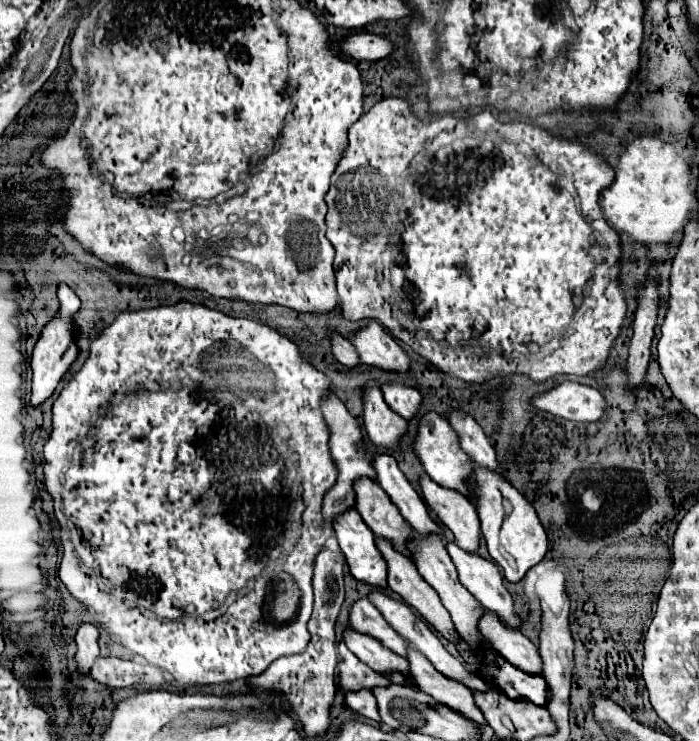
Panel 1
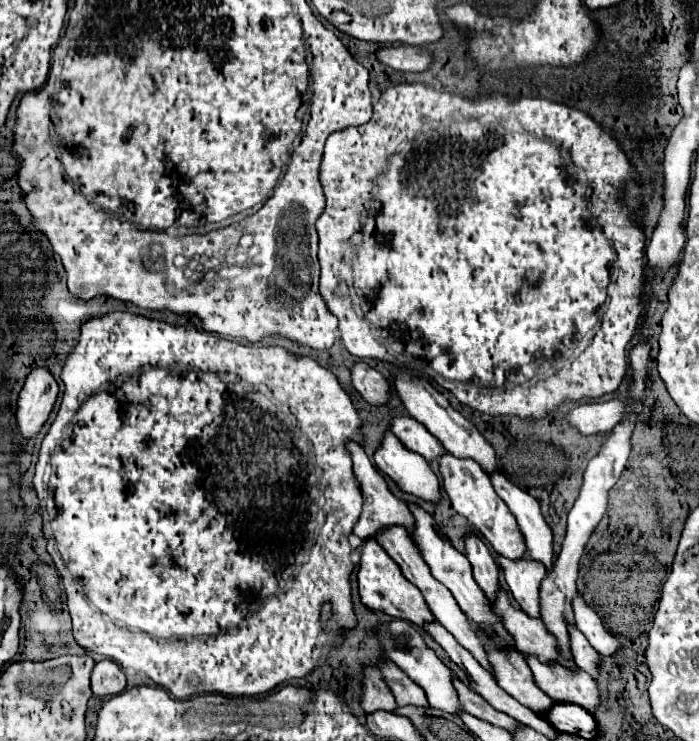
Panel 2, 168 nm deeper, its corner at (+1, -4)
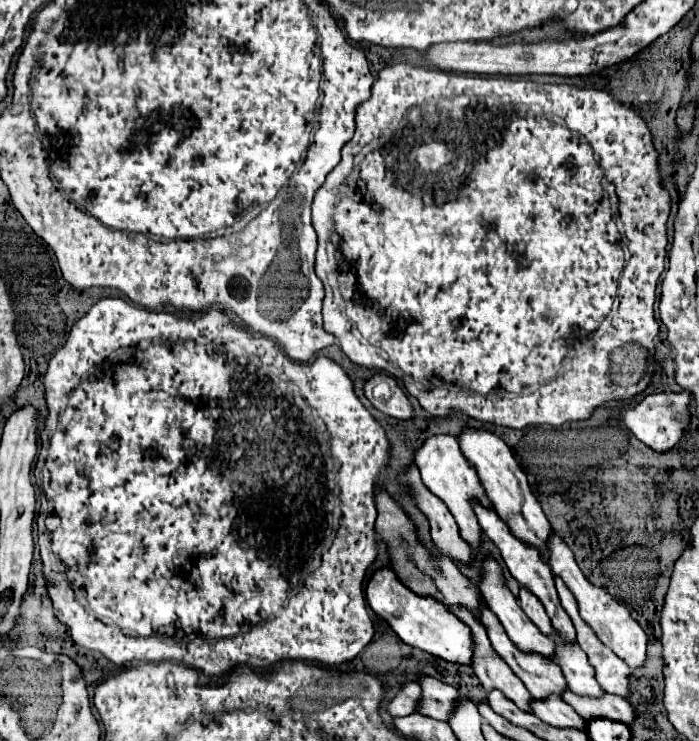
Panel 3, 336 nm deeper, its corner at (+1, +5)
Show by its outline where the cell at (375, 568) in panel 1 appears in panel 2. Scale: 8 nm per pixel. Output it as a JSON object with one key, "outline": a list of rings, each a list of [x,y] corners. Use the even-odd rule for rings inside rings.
{"outline":[[[368,540],[364,542],[362,550],[360,550],[360,572],[358,572],[358,592],[362,598],[362,604],[374,612],[384,612],[392,618],[402,618],[408,620],[420,628],[424,628],[426,622],[434,622],[436,618],[432,616],[432,612],[428,610],[424,596],[420,596],[420,590],[410,584],[398,564],[394,560],[390,560],[390,556],[386,554],[386,550],[376,542],[376,540]]]}

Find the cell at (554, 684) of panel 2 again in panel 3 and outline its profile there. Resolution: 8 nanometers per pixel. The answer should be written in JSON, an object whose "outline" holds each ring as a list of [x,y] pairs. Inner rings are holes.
{"outline":[[[564,689],[562,699],[584,719],[602,717],[602,719],[612,719],[628,725],[632,721],[632,715],[636,715],[632,711],[632,705],[624,697],[606,691],[600,697],[590,697],[590,695],[578,695],[570,689]]]}

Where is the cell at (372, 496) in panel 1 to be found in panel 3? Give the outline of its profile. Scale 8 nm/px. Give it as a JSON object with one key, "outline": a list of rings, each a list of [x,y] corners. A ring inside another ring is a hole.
{"outline":[[[450,605],[448,609],[462,623],[466,623],[472,629],[472,649],[474,649],[472,669],[474,669],[476,677],[480,679],[480,683],[484,685],[484,689],[486,691],[500,689],[520,709],[530,711],[530,707],[528,707],[528,701],[530,701],[528,689],[524,687],[524,683],[520,683],[520,679],[516,679],[516,675],[504,663],[504,659],[500,659],[500,655],[496,655],[496,651],[492,651],[486,629],[476,619],[476,615],[472,615],[472,611],[468,607],[464,607],[464,605]]]}

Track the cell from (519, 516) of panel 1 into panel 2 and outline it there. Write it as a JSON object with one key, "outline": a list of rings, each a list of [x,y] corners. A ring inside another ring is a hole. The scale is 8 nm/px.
{"outline":[[[498,556],[498,562],[504,570],[512,596],[520,604],[520,610],[532,618],[540,618],[538,590],[540,590],[540,580],[546,576],[546,568],[532,558],[514,562]]]}

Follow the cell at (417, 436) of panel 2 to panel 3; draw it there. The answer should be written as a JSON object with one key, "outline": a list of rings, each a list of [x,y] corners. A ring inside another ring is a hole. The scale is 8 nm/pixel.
{"outline":[[[432,435],[432,437],[424,439],[422,445],[414,451],[414,461],[416,461],[418,469],[420,469],[424,485],[434,495],[444,499],[444,503],[448,505],[448,509],[452,511],[452,515],[454,515],[454,519],[456,519],[456,523],[460,527],[460,535],[470,543],[472,551],[478,553],[480,525],[476,521],[476,515],[472,511],[472,507],[470,507],[470,499],[478,497],[480,501],[484,501],[486,507],[492,507],[492,503],[488,503],[488,499],[484,495],[484,489],[480,487],[480,481],[476,479],[476,471],[472,471],[472,465],[464,459],[456,437],[452,437],[452,435]]]}

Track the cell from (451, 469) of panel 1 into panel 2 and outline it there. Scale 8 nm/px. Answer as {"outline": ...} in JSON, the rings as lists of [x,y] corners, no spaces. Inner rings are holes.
{"outline":[[[446,454],[440,458],[440,474],[444,482],[444,490],[452,502],[452,508],[462,514],[494,548],[496,554],[508,558],[508,560],[522,560],[526,558],[526,544],[524,536],[518,528],[516,518],[500,500],[500,496],[494,492],[490,478],[484,474],[484,470],[474,460],[460,460],[452,454]]]}

